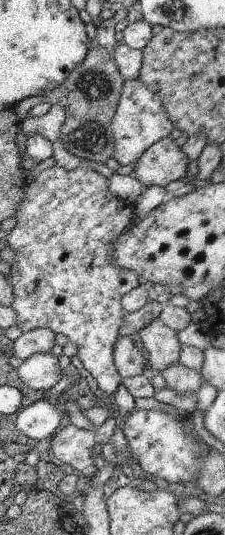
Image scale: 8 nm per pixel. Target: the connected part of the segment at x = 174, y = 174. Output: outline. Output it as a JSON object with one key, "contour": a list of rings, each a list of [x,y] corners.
{"contour":[[[169,134],[151,145],[136,160],[134,175],[145,188],[158,184],[167,186],[175,180],[185,180],[190,162],[181,147],[175,144],[176,134]]]}

